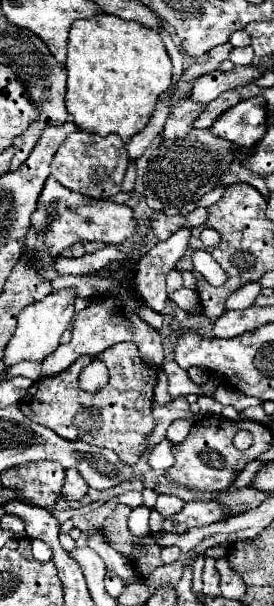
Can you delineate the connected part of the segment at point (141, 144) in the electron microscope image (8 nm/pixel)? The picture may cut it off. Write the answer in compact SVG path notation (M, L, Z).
M171 96L161 100L157 106L155 106L155 112L151 116L151 122L145 126L145 130L141 130L139 134L135 134L129 144L125 146L127 154L129 154L129 162L135 162L149 146L151 142L159 136L159 132L163 130L163 124L165 124L165 118L169 116L169 102L171 102Z

